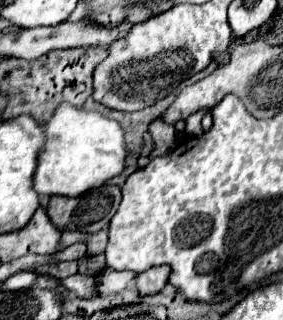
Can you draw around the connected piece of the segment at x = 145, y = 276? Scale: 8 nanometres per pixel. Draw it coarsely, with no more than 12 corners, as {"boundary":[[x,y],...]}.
{"boundary":[[156,266],[136,276],[138,292],[156,294],[168,280],[168,268]]}

